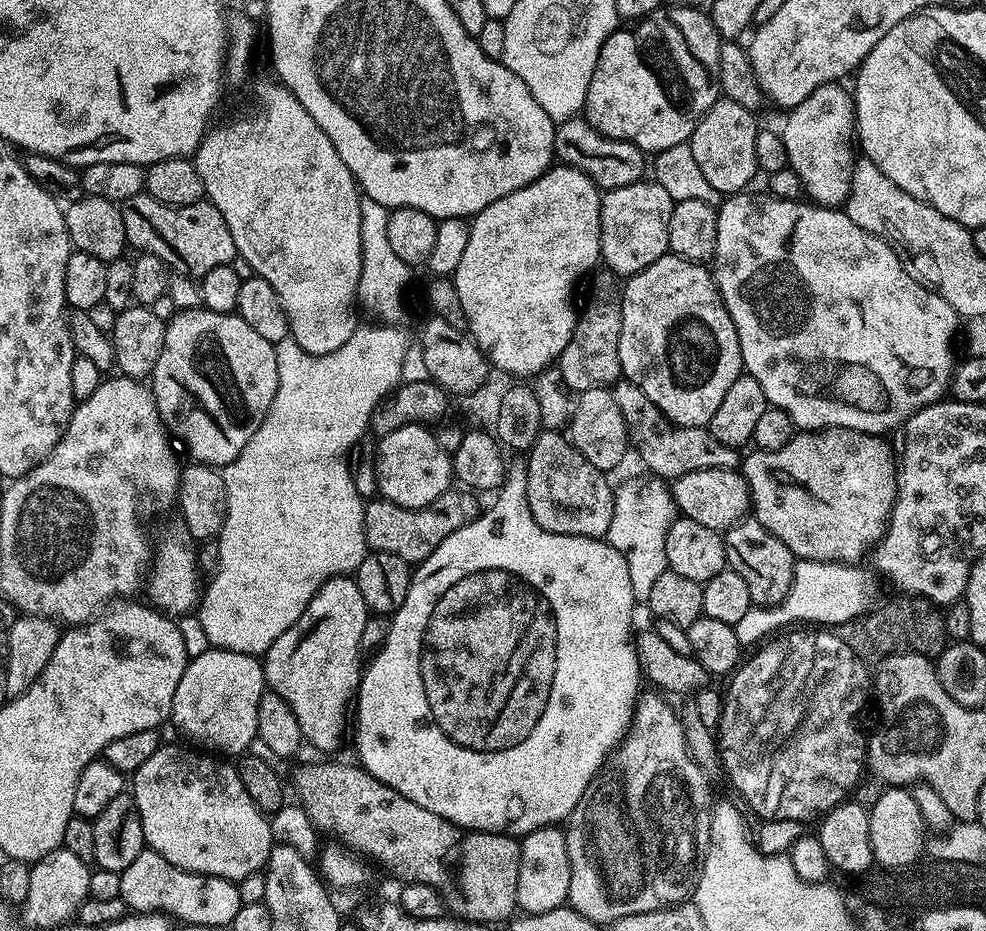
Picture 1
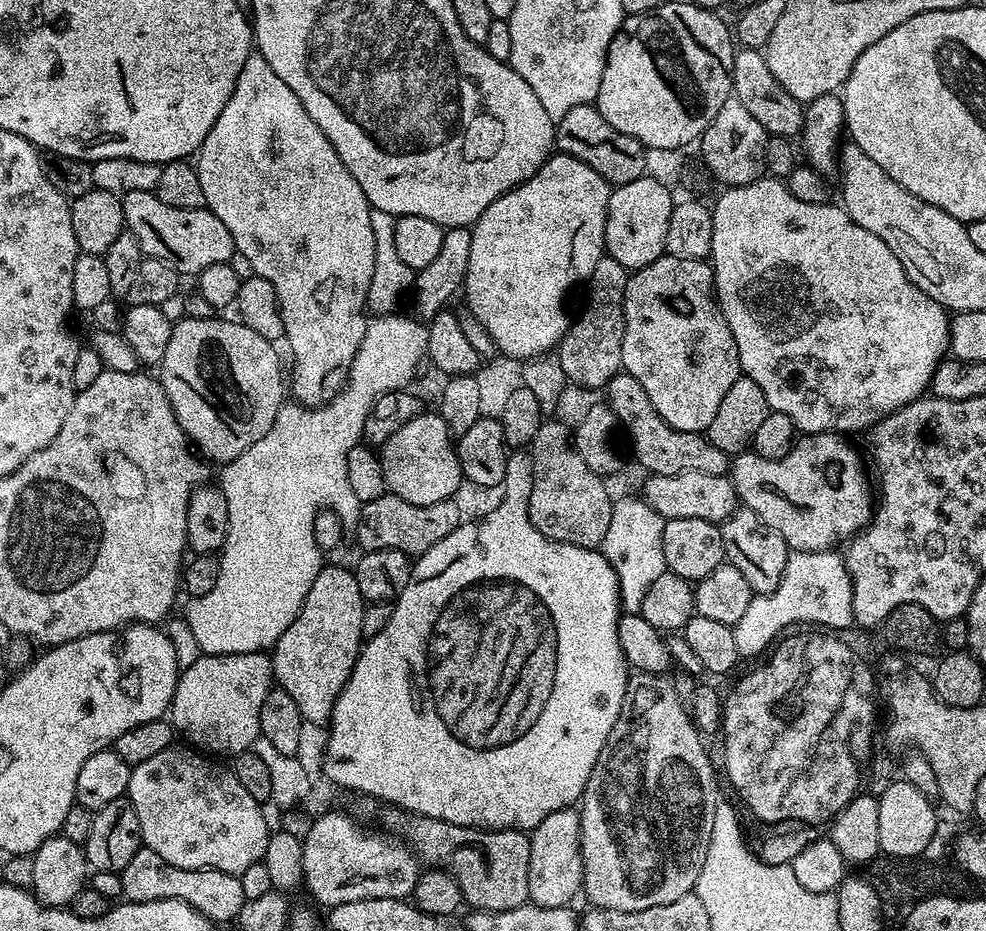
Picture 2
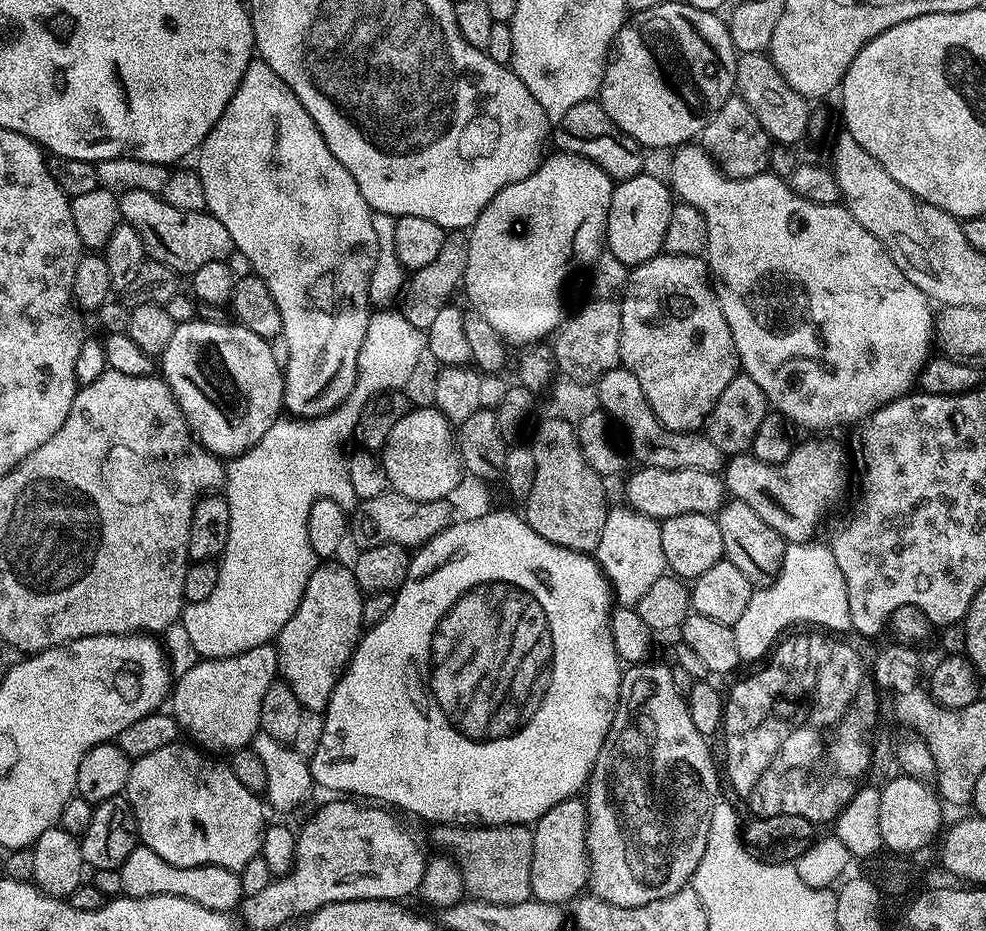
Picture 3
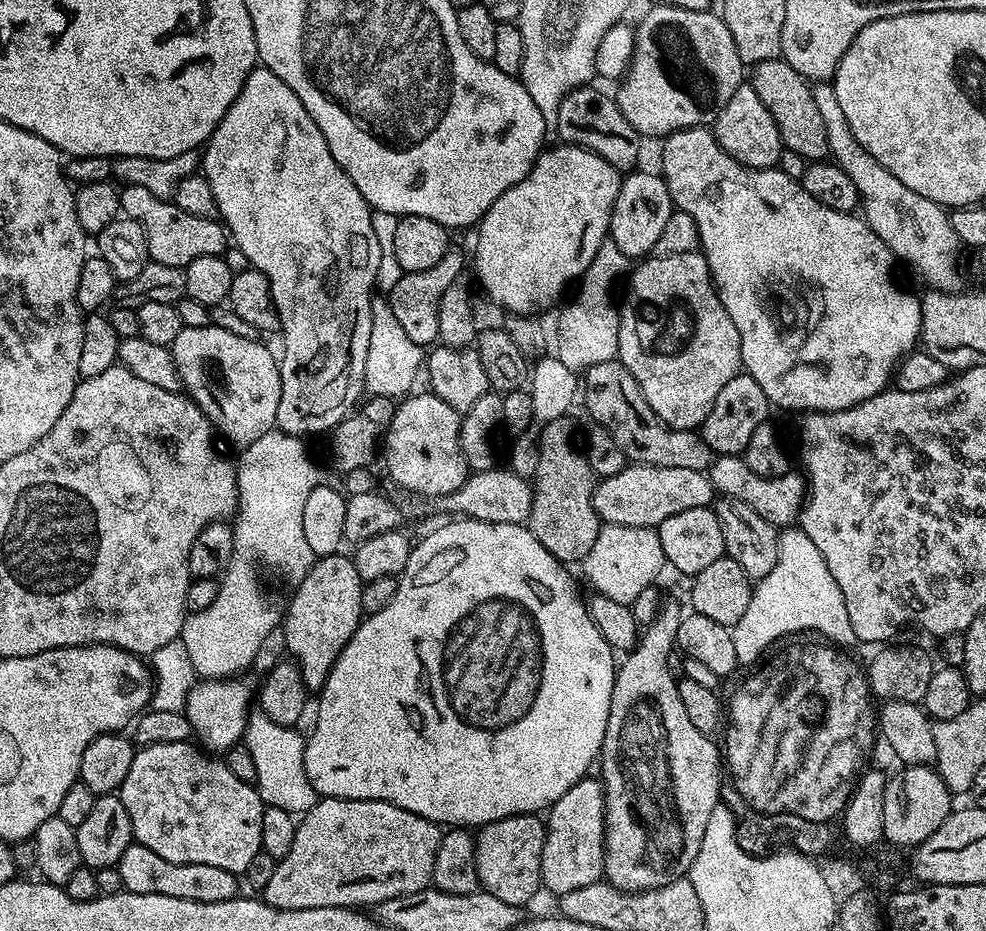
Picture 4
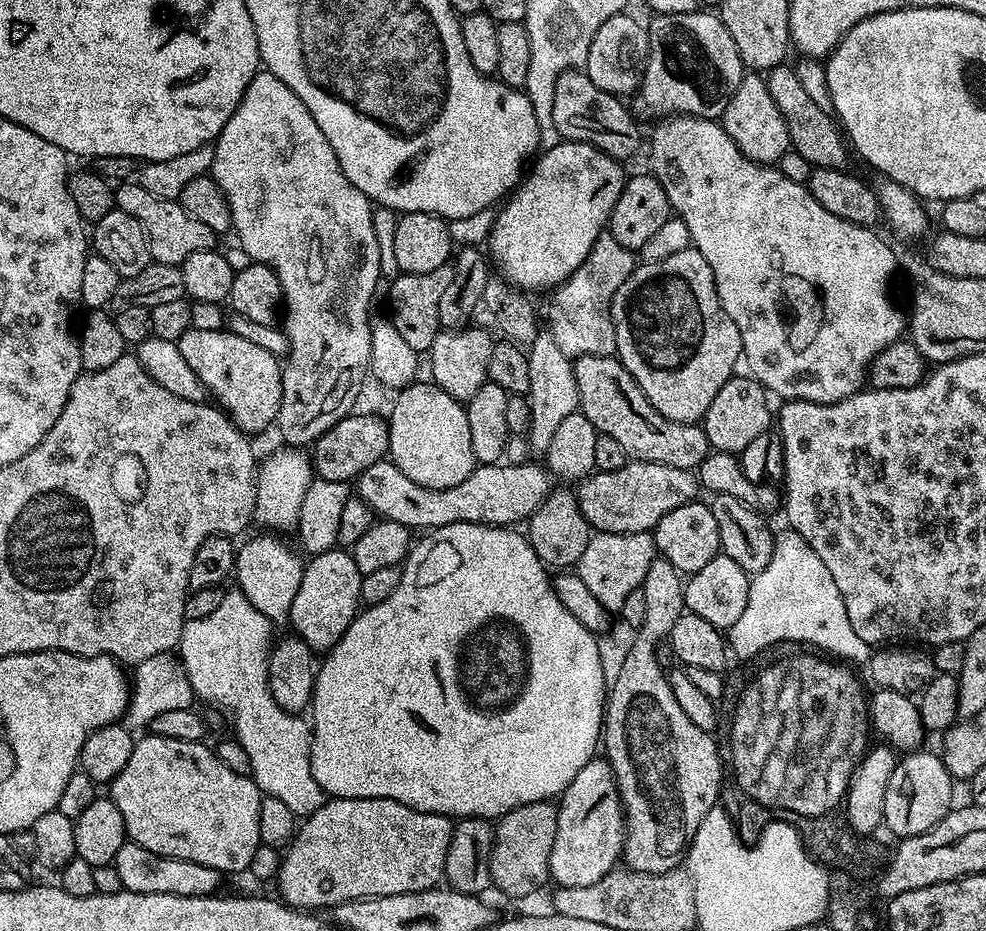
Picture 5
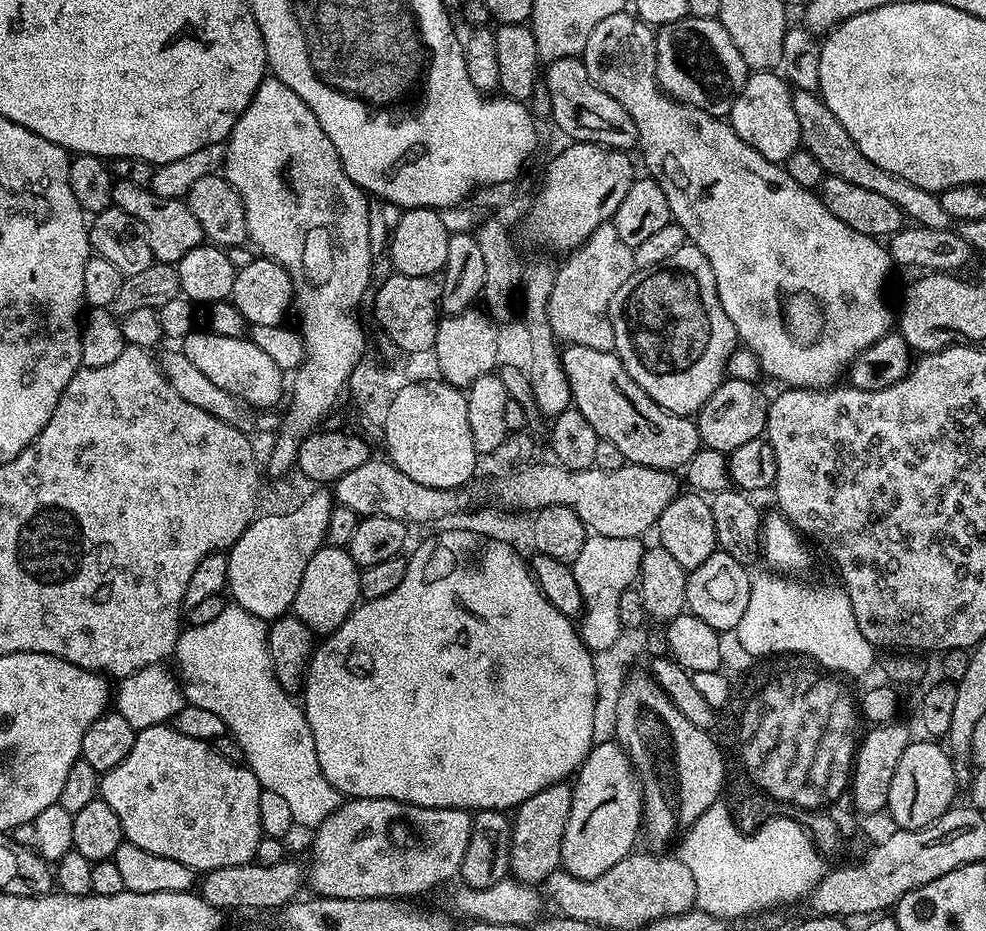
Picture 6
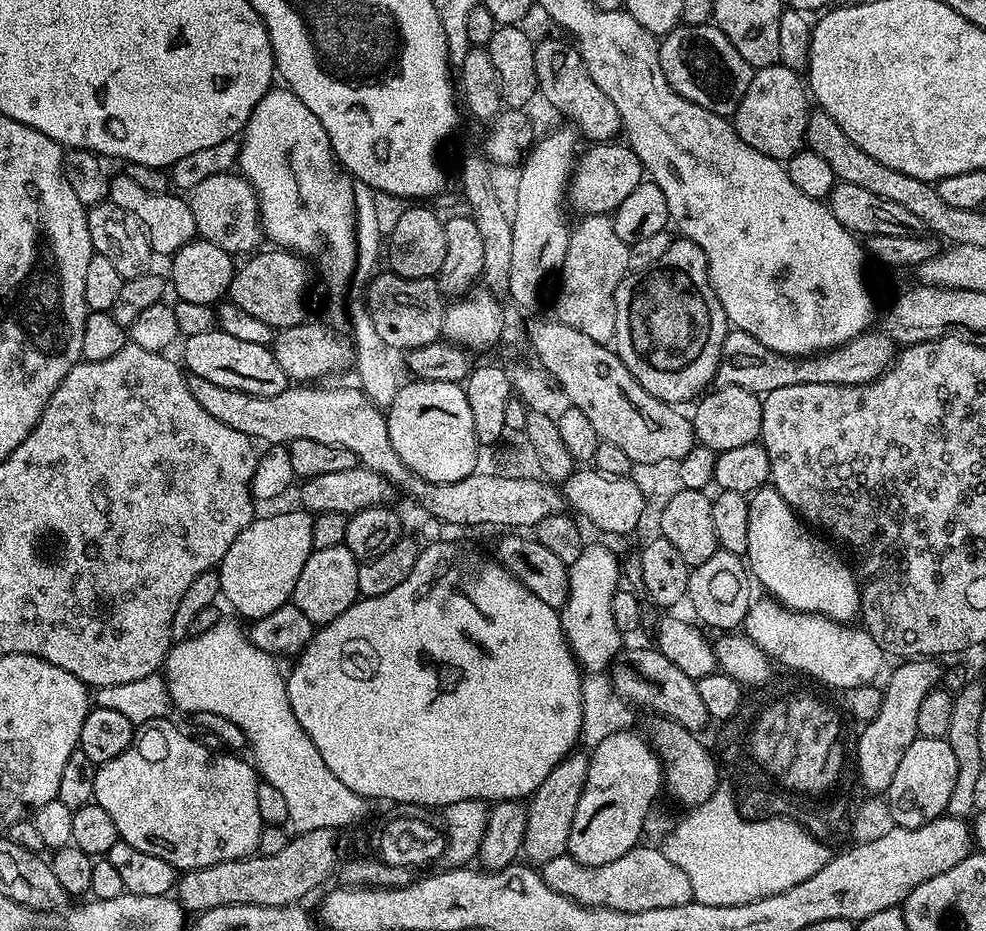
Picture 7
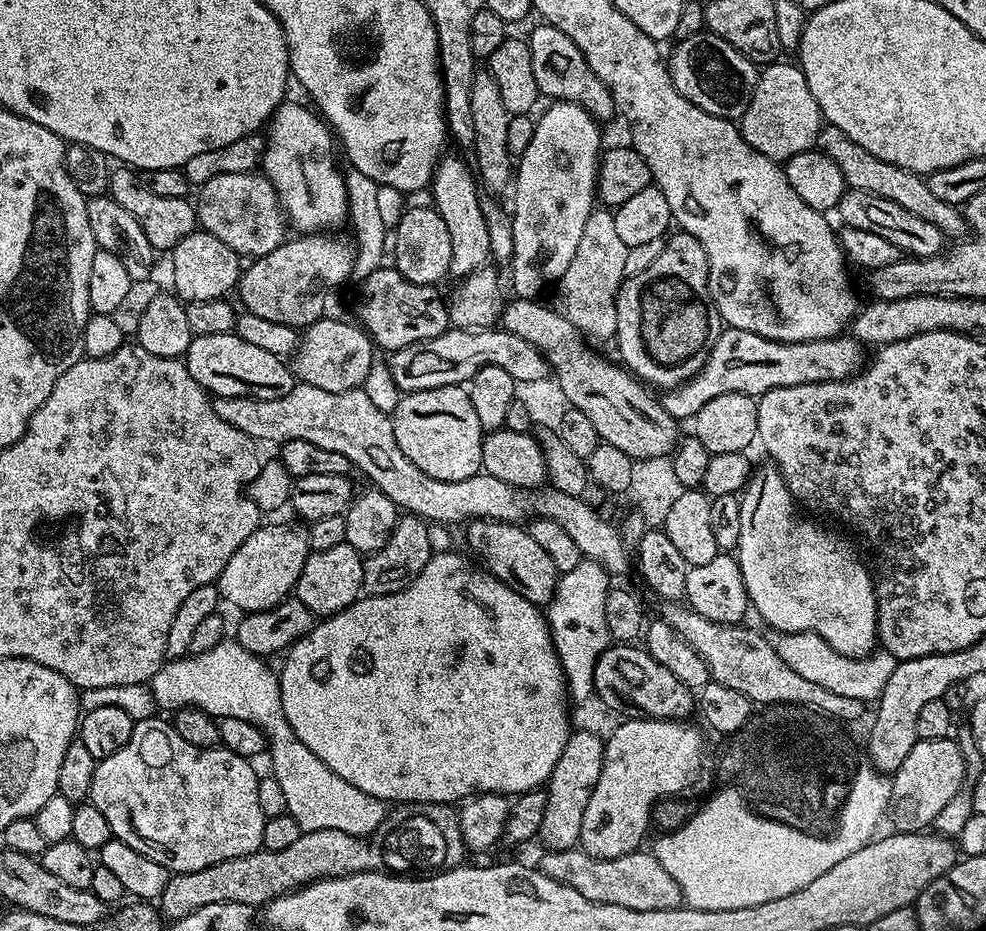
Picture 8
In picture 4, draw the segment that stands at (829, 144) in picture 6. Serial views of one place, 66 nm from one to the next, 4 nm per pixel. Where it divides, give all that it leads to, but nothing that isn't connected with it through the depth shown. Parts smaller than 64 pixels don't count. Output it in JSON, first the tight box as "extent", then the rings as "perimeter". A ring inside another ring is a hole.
{"extent":[750,58,828,162],"perimeter":[[[782,58],[758,62],[751,69],[750,83],[754,94],[762,100],[762,106],[770,112],[770,118],[774,118],[784,148],[794,150],[794,154],[802,154],[806,162],[823,160],[828,156],[826,122],[822,122],[822,114],[814,102],[812,84],[798,74],[794,66]]]}

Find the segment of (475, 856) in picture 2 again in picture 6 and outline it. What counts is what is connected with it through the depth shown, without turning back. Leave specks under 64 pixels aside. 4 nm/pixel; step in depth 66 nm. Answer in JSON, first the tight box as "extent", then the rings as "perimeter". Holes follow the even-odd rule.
{"extent":[508,782,572,886],"perimeter":[[[561,782],[538,790],[538,794],[526,798],[526,802],[515,809],[511,821],[512,845],[508,848],[508,867],[515,879],[540,886],[547,876],[560,868],[562,834],[566,834],[566,818],[570,818],[571,805],[572,784]]]}

